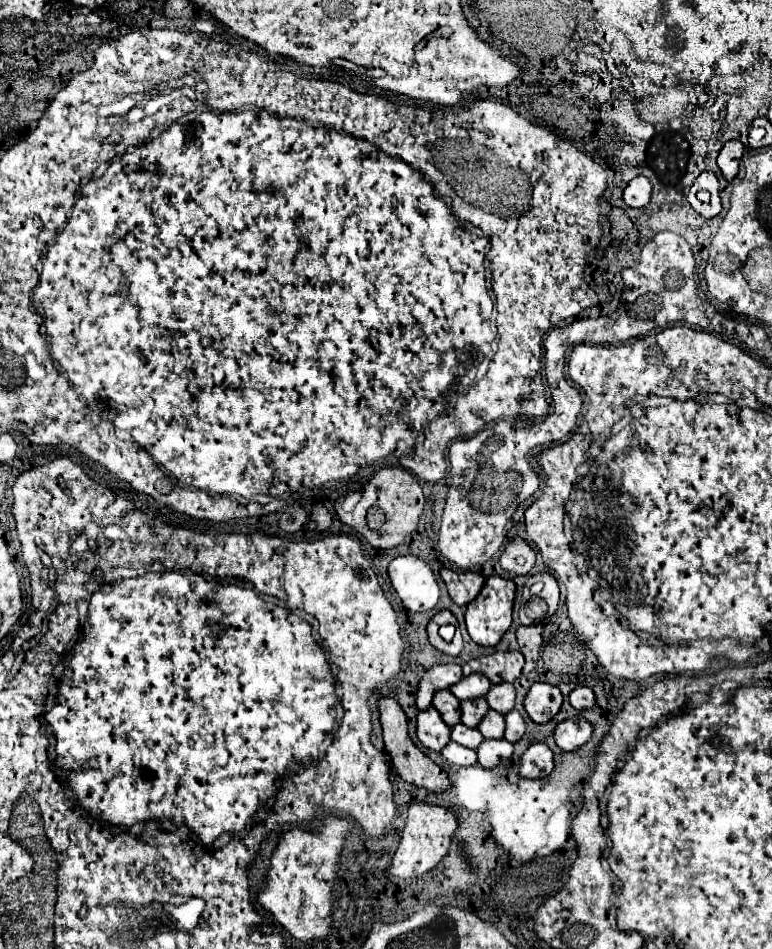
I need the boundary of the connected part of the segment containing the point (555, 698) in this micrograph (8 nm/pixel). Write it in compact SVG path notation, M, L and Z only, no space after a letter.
M532 684L524 698L524 710L536 724L548 722L562 706L562 694L552 684Z

